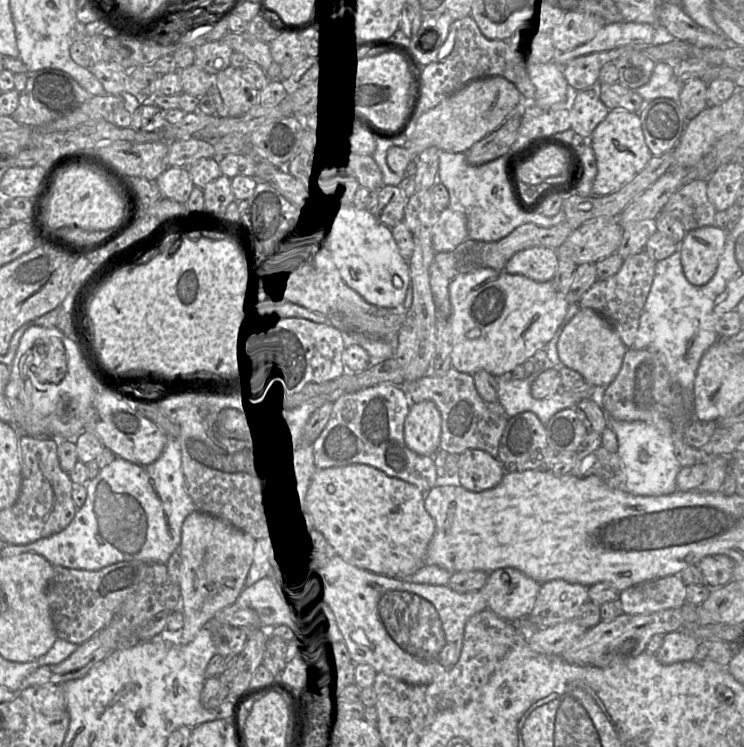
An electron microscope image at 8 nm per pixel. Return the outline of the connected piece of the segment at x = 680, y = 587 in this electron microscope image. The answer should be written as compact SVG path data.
M671 575L620 591L618 600L623 614L651 614L683 606L686 603L686 587L678 575Z

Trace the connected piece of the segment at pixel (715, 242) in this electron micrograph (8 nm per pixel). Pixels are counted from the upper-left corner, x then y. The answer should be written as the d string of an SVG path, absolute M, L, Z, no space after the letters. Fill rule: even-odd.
M705 226L686 233L678 246L681 265L687 280L702 286L714 276L723 252L727 230Z

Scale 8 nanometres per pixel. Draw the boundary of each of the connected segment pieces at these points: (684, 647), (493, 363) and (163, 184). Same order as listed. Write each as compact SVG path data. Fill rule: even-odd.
M674 631L664 636L662 646L655 656L664 665L692 661L700 641L684 631Z
M492 269L472 271L450 280L449 299L452 369L469 375L484 371L494 377L523 366L537 351L544 350L570 306L552 282L539 283Z
M168 166L156 179L162 197L186 203L190 197L194 183L187 168Z

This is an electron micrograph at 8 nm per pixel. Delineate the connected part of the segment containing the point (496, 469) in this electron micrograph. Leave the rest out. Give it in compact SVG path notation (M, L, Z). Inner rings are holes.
M469 449L459 455L458 482L464 489L480 493L496 487L505 475L501 462L479 449Z

